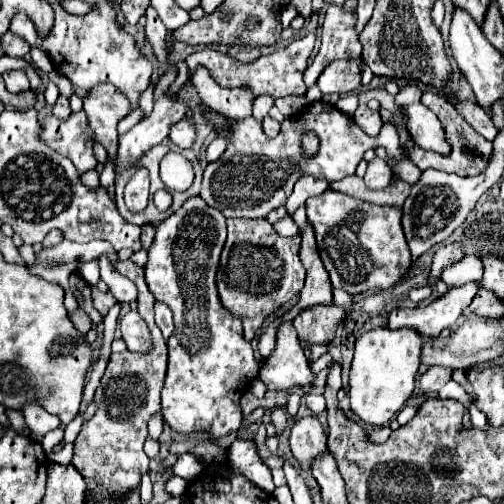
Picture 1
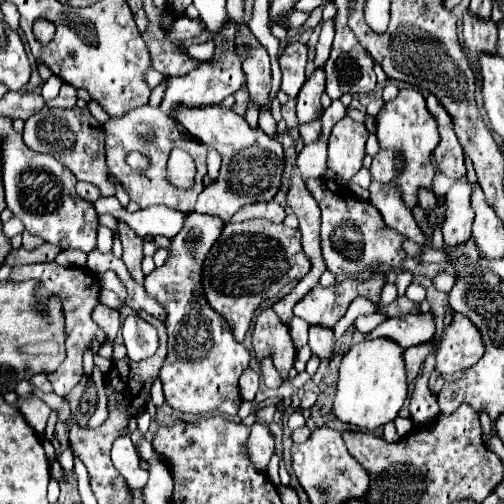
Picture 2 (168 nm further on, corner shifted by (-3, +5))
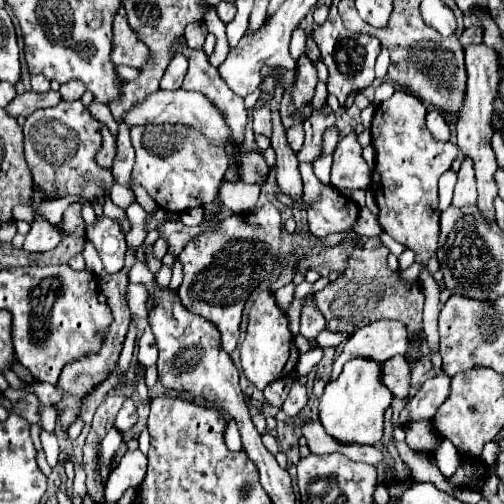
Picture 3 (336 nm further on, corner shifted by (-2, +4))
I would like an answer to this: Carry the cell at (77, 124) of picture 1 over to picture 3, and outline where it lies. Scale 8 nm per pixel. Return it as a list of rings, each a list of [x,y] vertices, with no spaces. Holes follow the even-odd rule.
[[[62,101],[56,107],[50,109],[38,109],[34,111],[26,123],[24,123],[24,141],[26,141],[26,163],[28,169],[32,173],[32,181],[34,187],[38,191],[44,193],[46,199],[52,199],[52,195],[56,199],[66,197],[66,195],[74,195],[80,201],[90,201],[92,197],[98,197],[102,201],[102,193],[108,193],[112,187],[112,173],[106,169],[100,169],[94,161],[96,151],[100,149],[102,143],[102,123],[98,119],[94,119],[88,111],[86,105],[82,105],[82,101]]]

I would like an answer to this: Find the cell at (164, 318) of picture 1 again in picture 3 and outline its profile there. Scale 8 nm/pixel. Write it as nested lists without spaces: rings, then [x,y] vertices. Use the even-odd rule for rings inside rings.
[[[128,284],[127,303],[130,305],[132,315],[146,317],[146,299],[148,299],[146,285]]]

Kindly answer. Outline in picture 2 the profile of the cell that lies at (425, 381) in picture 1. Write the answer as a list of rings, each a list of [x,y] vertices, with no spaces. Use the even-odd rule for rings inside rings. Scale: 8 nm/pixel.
[[[455,314],[451,326],[443,330],[435,368],[443,376],[451,376],[471,368],[475,362],[479,362],[483,352],[483,340],[477,328],[467,318]]]

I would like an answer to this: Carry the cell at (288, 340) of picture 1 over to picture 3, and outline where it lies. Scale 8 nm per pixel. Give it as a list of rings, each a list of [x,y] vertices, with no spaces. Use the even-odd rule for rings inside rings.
[[[268,289],[260,291],[260,295],[256,297],[256,301],[252,303],[252,309],[248,313],[248,331],[246,331],[244,343],[240,347],[240,365],[242,365],[244,375],[256,389],[262,391],[272,381],[288,377],[296,369],[298,357],[300,357],[300,353],[298,353],[298,349],[294,345],[294,337],[288,329],[286,313],[276,305],[274,295]]]

